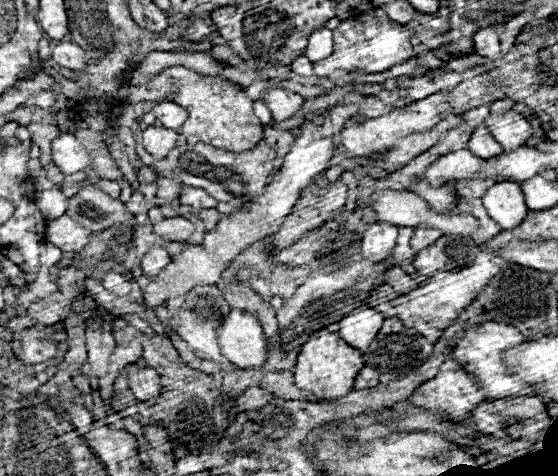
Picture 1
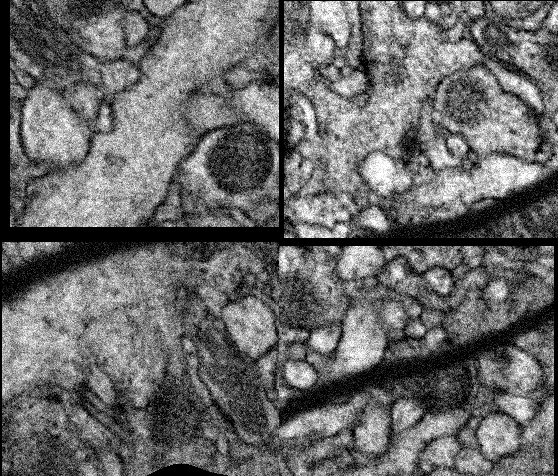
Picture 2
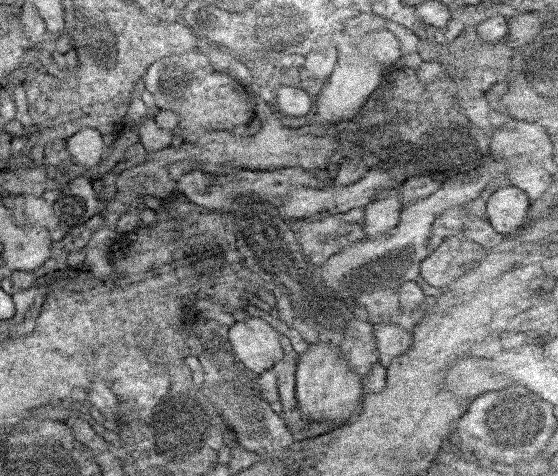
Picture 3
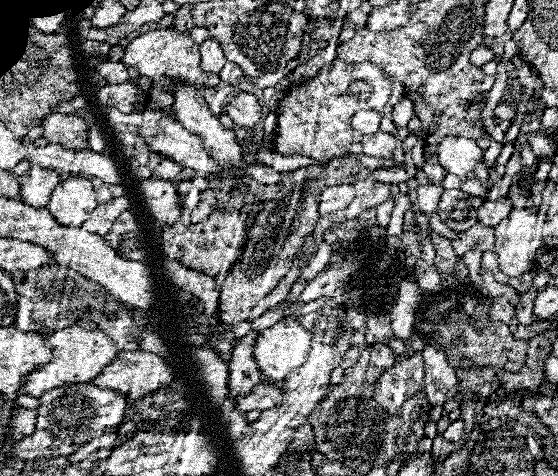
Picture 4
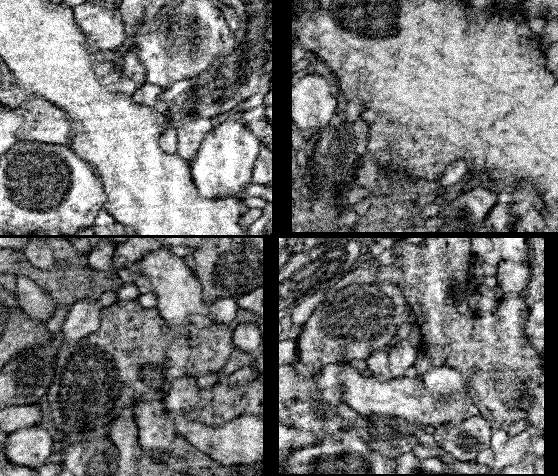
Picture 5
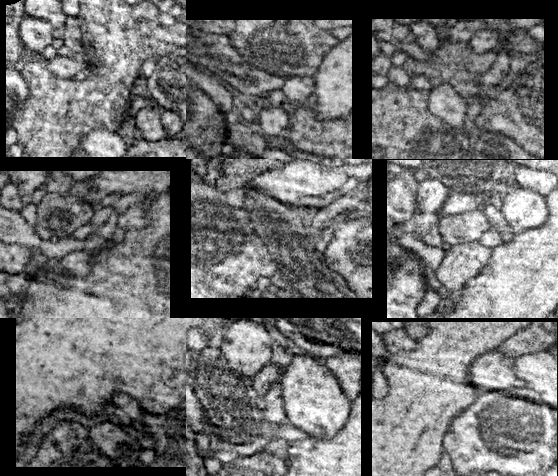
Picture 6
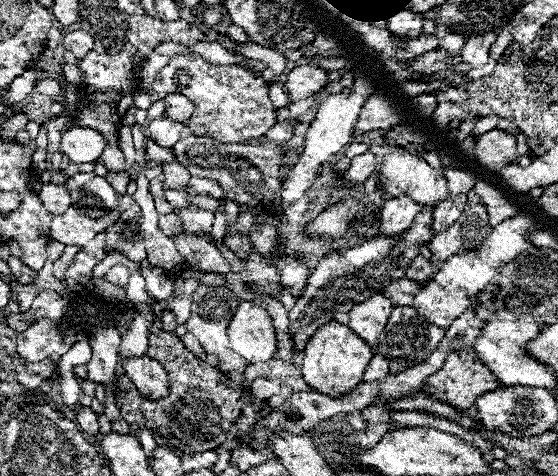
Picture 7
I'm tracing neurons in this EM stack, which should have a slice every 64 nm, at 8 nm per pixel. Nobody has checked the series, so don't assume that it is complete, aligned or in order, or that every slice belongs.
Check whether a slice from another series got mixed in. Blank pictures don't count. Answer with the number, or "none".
none

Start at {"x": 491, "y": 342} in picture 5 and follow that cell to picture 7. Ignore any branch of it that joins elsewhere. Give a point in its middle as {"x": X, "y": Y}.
{"x": 109, "y": 9}

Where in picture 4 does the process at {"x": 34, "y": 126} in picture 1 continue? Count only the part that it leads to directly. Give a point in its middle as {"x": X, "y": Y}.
{"x": 492, "y": 150}

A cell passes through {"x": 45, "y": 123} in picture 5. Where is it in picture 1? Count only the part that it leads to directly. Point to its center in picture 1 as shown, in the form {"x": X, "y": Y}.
{"x": 452, "y": 396}

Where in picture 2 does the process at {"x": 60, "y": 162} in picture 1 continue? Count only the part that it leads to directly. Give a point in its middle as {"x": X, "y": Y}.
{"x": 381, "y": 175}

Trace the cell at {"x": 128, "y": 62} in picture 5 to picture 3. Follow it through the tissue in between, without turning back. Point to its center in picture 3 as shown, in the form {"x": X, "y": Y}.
{"x": 410, "y": 295}

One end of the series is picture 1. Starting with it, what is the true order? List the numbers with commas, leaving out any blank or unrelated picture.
1, 7, 4, 3, 2, 6, 5

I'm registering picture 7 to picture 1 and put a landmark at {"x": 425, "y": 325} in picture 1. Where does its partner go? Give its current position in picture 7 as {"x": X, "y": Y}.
{"x": 436, "y": 313}

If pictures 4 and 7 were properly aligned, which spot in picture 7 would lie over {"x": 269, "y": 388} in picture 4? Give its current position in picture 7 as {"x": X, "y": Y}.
{"x": 268, "y": 373}

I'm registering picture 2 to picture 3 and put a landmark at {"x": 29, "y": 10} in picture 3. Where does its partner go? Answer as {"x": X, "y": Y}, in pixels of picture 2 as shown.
{"x": 317, "y": 25}

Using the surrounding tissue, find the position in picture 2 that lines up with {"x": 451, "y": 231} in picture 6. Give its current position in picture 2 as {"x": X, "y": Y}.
{"x": 427, "y": 458}

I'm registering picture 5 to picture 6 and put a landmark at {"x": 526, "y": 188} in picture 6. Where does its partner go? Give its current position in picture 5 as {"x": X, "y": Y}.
{"x": 28, "y": 425}

